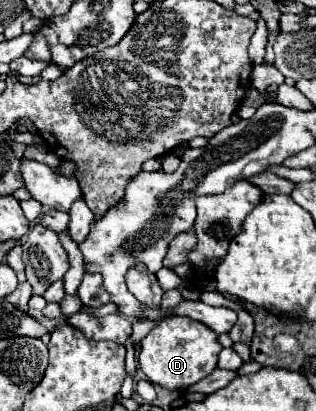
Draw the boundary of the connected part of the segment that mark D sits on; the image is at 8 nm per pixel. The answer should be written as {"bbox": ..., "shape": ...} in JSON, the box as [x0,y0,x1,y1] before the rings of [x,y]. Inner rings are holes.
{"bbox":[138,316,222,392],"shape":[[[170,316],[160,320],[160,324],[152,328],[142,340],[138,364],[152,384],[160,384],[162,388],[174,392],[206,378],[216,368],[220,350],[222,346],[218,342],[218,334],[212,332],[206,324],[182,316]]]}

